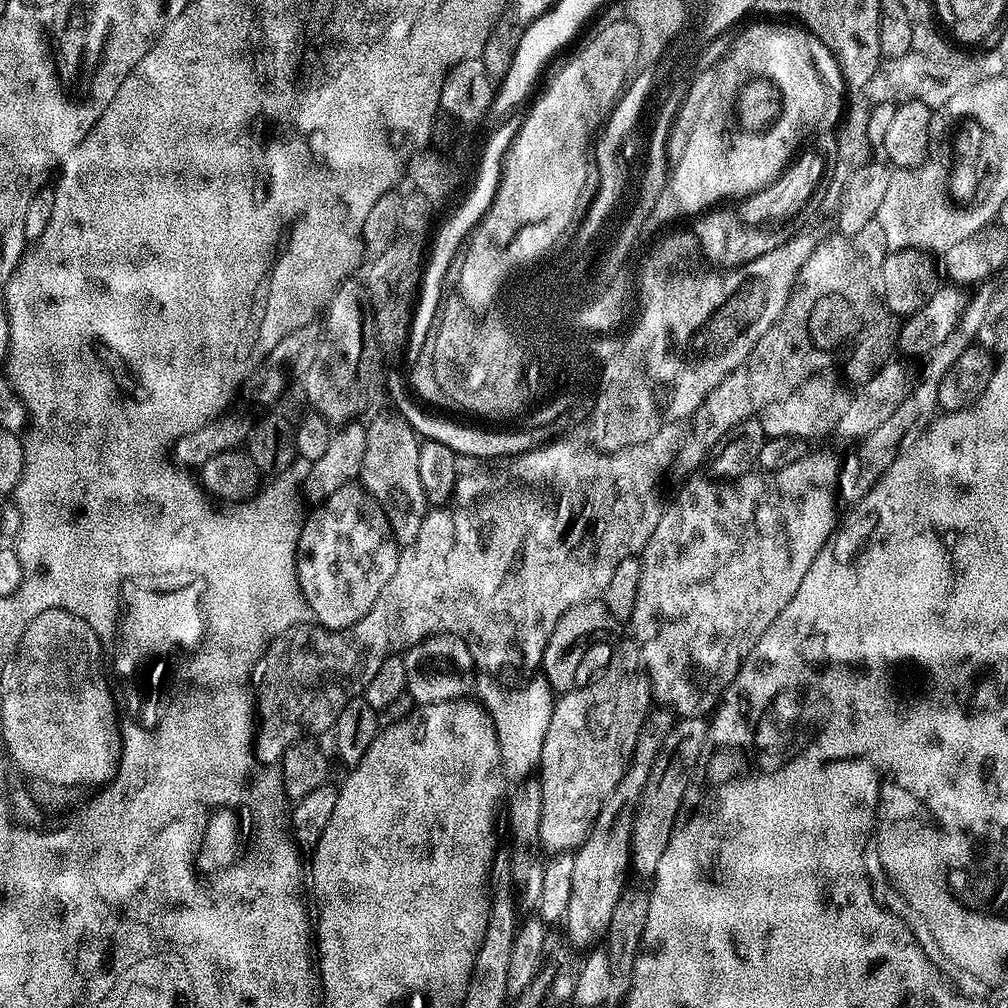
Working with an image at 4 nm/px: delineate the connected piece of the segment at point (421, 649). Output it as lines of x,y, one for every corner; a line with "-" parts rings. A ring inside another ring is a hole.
445,634
431,636
429,640
423,640
421,644
415,644
413,648
403,653
406,666
407,695
411,696
413,705
438,704
451,700
463,700
469,695
474,684
474,665
472,655
468,649
467,639
460,634

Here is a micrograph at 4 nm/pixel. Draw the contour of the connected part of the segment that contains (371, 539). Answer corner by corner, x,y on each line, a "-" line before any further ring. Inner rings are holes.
353,482
342,486
342,490
334,490
334,494
330,494
330,498
326,498
322,503
315,505
305,515
304,525
300,531
298,546
296,547
296,577
300,583
300,593
304,596
307,611
311,615
312,612
316,615
313,616
315,623
319,624
321,628
329,630
339,630
354,626
354,622
361,620
374,606
374,598
378,598
378,594
382,594
382,586
386,586
386,582
390,582
390,578
394,578
394,570
398,570
398,558
401,551
401,545
397,544
395,538
392,537
392,531
390,530
384,511
378,506
376,499
359,483

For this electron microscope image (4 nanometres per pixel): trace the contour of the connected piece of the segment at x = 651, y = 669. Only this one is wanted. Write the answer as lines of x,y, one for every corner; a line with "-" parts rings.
813,451
804,456
794,466
788,466
776,473
749,474
732,482
717,482
715,479
703,480
700,474
693,475
685,482
676,501
665,507
660,513
660,521
654,530
652,537
642,553
642,582
638,584
638,602
634,604
634,614
630,621
631,635
640,645
640,653
644,656
644,668
648,674
648,680
652,683
652,694
655,703
671,708
677,717
690,716
707,717
719,705
724,691
734,682
742,662
754,650
758,638
766,634
770,622
786,610
786,602
794,598
798,586
802,586
802,578
806,578
806,570
818,558
818,554
824,549
825,544
832,538
836,525
836,504
838,505
838,464
826,458
822,453

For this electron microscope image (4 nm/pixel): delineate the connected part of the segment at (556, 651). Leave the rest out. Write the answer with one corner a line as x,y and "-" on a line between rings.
603,602
580,604
576,608
571,608
560,619
558,626
554,626
554,634
550,634
550,642
546,642
542,661
542,675
553,693
563,694
578,687
576,675
580,672
580,663
583,662
584,655
595,644
615,645
622,636
616,628
619,628
618,622

